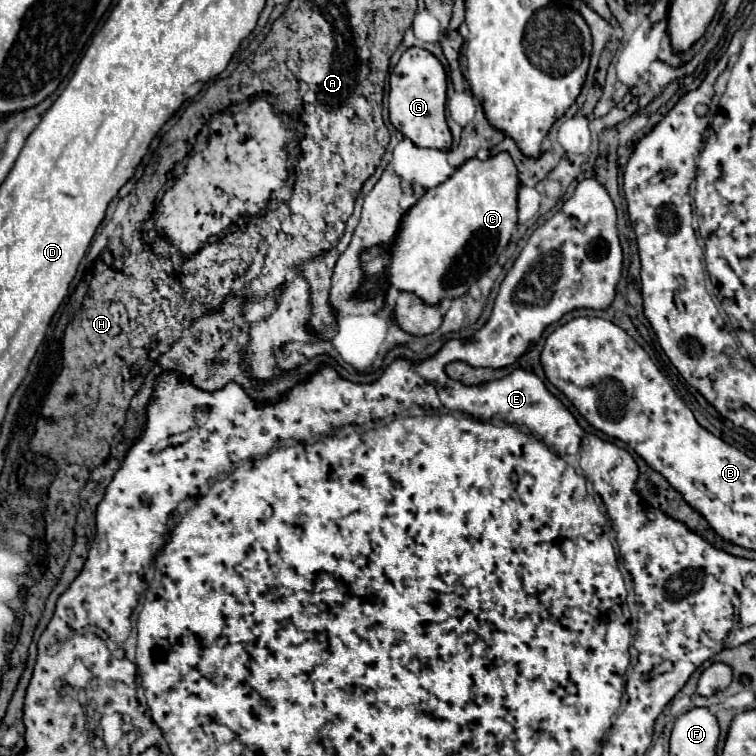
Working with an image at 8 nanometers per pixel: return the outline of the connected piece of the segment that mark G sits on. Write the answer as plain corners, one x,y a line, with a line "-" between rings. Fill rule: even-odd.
420,47
406,49
390,73
388,93
390,123
416,147
448,151
452,145
452,133
446,125
444,105
446,105
446,71
442,63
426,49

